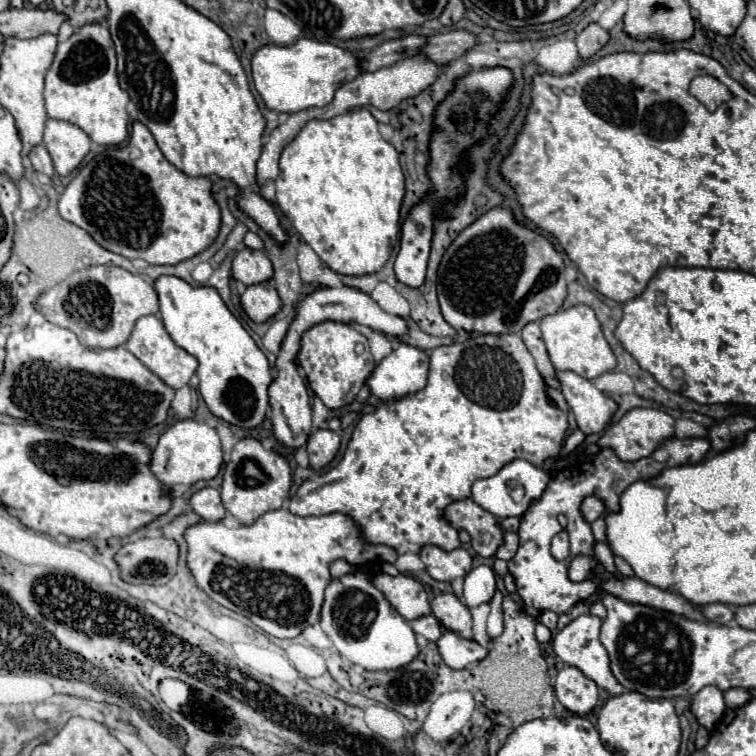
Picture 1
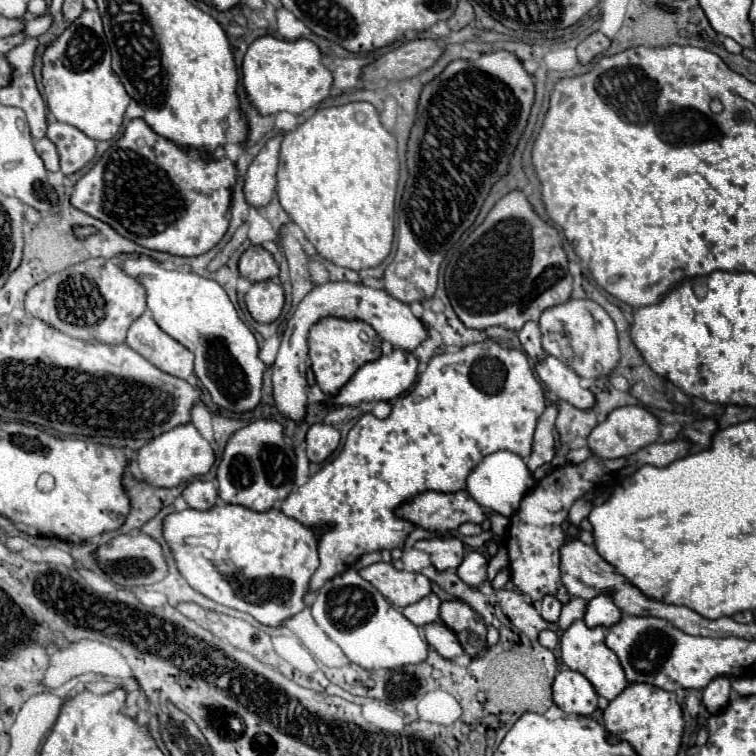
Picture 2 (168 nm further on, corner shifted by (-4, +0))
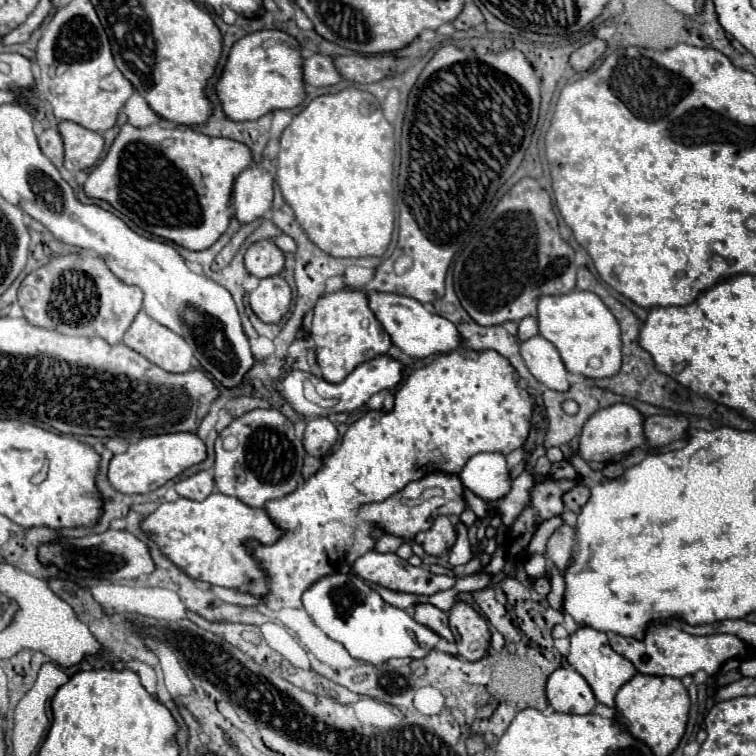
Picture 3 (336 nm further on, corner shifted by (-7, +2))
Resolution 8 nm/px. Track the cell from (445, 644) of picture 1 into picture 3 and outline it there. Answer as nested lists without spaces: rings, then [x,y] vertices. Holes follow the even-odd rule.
[[[416,604],[412,606],[412,616],[416,622],[432,628],[436,634],[440,634],[442,638],[454,642],[454,636],[448,628],[448,614],[432,604]]]

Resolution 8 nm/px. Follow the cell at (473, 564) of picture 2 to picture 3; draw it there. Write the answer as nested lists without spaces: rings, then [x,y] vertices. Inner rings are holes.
[[[456,522],[456,544],[450,548],[450,566],[466,564],[472,558],[472,548],[466,538],[466,526],[462,522]]]

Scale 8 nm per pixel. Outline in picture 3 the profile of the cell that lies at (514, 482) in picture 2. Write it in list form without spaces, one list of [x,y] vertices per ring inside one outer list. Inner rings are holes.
[[[476,454],[460,470],[460,482],[482,500],[500,500],[510,490],[510,470],[502,454]]]

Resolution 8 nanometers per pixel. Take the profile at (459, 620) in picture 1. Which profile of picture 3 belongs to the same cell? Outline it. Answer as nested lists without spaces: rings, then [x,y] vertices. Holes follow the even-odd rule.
[[[456,602],[450,610],[450,630],[456,638],[458,656],[470,662],[484,658],[490,650],[490,630],[482,614],[464,602]]]

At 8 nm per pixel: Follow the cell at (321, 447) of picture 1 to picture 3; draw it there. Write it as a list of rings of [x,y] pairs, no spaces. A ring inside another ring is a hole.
[[[312,418],[306,424],[304,448],[310,456],[316,456],[316,458],[326,456],[336,444],[336,440],[338,440],[338,430],[328,418]]]

